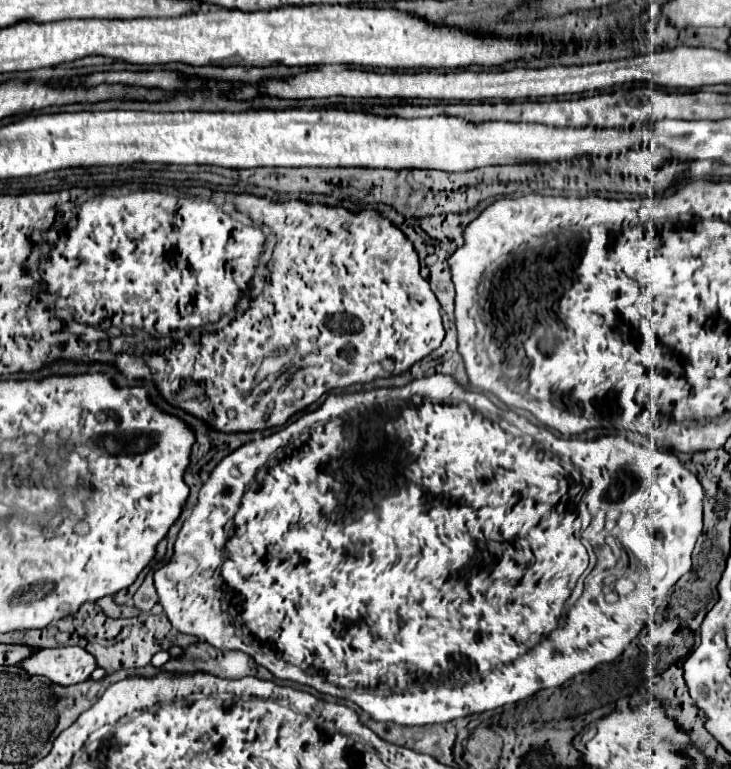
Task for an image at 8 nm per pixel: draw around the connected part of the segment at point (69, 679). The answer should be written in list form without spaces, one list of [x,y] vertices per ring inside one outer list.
[[[74,646],[36,650],[32,656],[24,658],[16,666],[28,676],[44,676],[60,686],[84,682],[96,668],[94,658],[88,656],[88,652],[84,652],[82,648]]]

